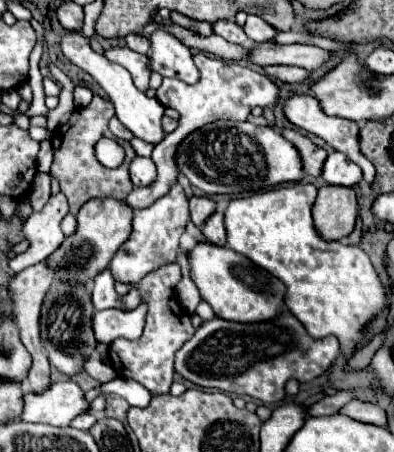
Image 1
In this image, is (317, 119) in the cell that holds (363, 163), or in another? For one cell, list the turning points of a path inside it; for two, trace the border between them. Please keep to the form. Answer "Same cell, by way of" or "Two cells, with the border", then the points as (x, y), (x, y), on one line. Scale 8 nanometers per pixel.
Same cell, by way of (339, 145)

